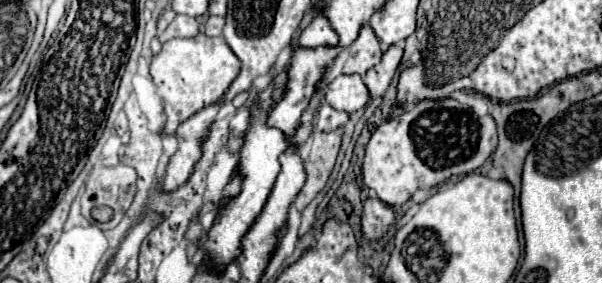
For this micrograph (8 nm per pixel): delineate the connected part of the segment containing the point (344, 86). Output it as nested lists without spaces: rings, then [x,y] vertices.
[[[338,75],[328,83],[324,99],[336,111],[354,113],[368,103],[368,89],[360,75]]]

